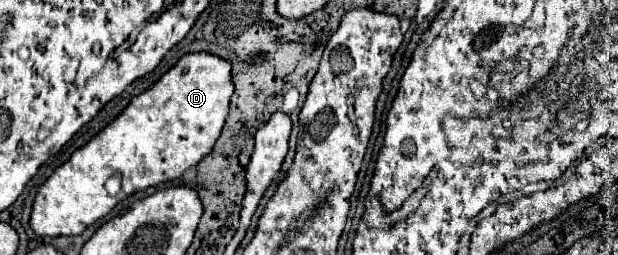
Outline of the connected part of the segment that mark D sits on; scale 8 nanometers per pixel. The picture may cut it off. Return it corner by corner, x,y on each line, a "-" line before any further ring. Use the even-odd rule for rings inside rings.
208,51
200,53
188,53
184,55
170,71
166,71
150,89
140,93
130,101
130,105
110,123
106,125
96,137
92,137
84,147
76,149
72,157
62,163
38,189
38,195
34,199
30,225
36,235
80,235
84,227
90,227
98,219
106,217
116,203
126,199
128,195
160,185
164,181
172,181
184,175
190,167
198,165
198,161
208,155
220,137
220,131
228,117
228,105
230,97
234,93
234,81
232,81
232,63
216,57
-
112,175
120,175
122,189
116,195
110,195
106,191
106,181

